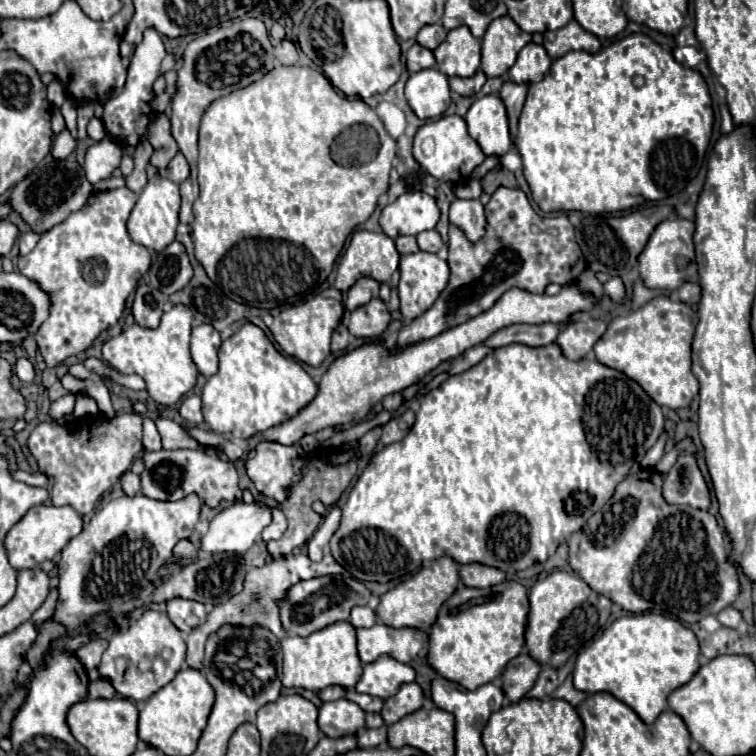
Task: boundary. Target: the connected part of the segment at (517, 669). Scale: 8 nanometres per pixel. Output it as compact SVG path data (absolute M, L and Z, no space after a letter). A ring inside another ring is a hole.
M526 650L520 652L516 658L512 658L500 676L506 698L510 702L524 698L524 694L534 686L538 672L540 666L526 654Z

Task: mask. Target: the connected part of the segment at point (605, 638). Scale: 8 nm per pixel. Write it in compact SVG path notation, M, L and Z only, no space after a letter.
M652 611L631 613L614 620L578 653L574 666L574 686L582 692L610 692L626 706L630 706L646 724L652 724L666 708L668 694L686 684L696 674L696 670L699 670L700 656L700 646L694 632L678 620Z

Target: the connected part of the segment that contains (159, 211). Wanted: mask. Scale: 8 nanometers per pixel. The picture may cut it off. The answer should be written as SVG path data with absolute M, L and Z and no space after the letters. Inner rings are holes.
M154 176L148 180L146 188L142 190L138 202L134 204L130 218L126 222L128 234L136 244L142 244L150 250L164 250L176 236L176 226L178 226L178 210L180 210L180 192L178 184L174 184L168 178Z

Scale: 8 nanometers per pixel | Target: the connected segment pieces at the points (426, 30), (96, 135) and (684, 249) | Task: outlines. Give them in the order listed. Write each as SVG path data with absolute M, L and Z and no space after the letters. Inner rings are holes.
M436 22L436 24L424 26L424 28L418 32L416 42L418 42L418 44L424 44L424 48L434 50L434 48L436 48L436 46L438 46L438 44L444 40L444 36L446 36L444 26L442 26L440 22Z
M93 117L88 123L87 133L92 139L103 139L106 136L106 132L102 120Z
M668 218L654 228L654 232L648 238L648 244L638 256L638 272L644 286L658 290L678 290L678 286L682 286L684 282L698 280L692 234L694 234L694 222L684 218Z

